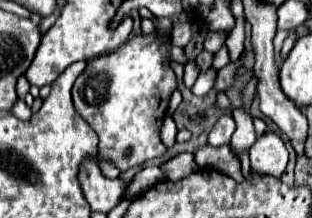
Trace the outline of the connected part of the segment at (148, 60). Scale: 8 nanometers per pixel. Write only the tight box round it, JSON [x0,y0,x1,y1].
[74,30,187,172]

